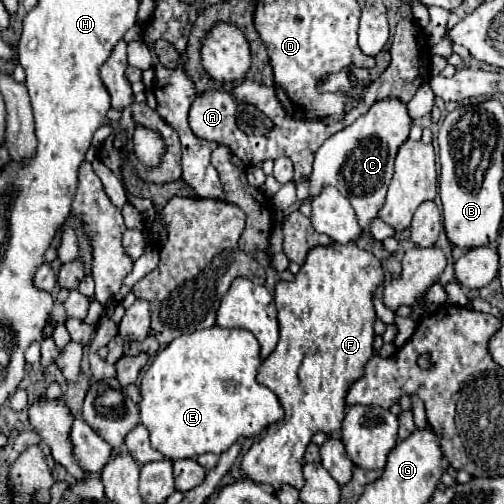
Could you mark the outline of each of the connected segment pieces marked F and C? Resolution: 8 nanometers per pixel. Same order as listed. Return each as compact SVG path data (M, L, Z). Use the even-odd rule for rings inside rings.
M355 241L341 245L333 243L327 247L313 247L307 253L301 271L293 281L279 279L275 285L275 307L277 307L277 323L279 323L279 341L273 353L261 363L257 373L257 381L269 387L285 407L285 419L269 425L265 435L253 443L253 447L243 455L241 469L255 483L269 483L279 489L283 483L289 483L297 489L303 487L303 453L317 431L335 433L341 429L345 419L345 395L349 385L363 375L363 365L373 355L373 323L375 323L375 307L373 293L383 283L383 267L381 261L361 247Z
M389 97L373 103L355 123L331 135L317 149L311 173L311 197L315 197L325 185L337 187L355 209L361 231L369 233L369 225L379 217L379 207L385 203L387 187L393 177L393 161L399 147L407 141L409 129L411 117L401 99Z

